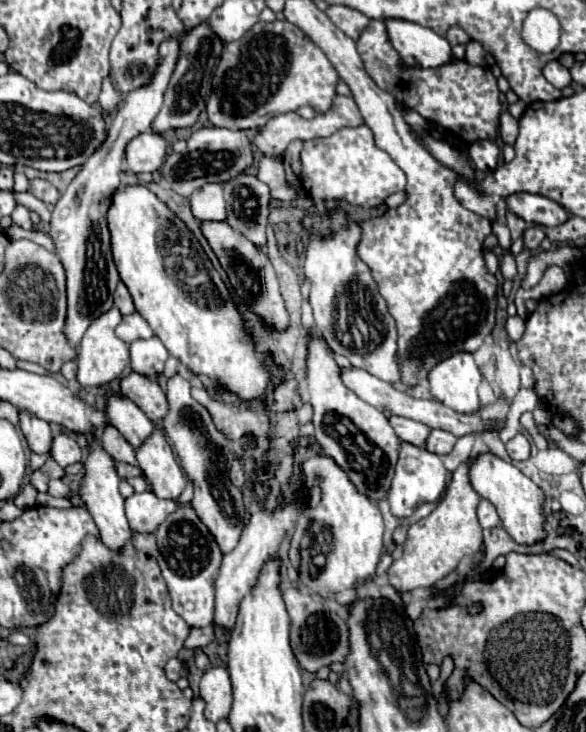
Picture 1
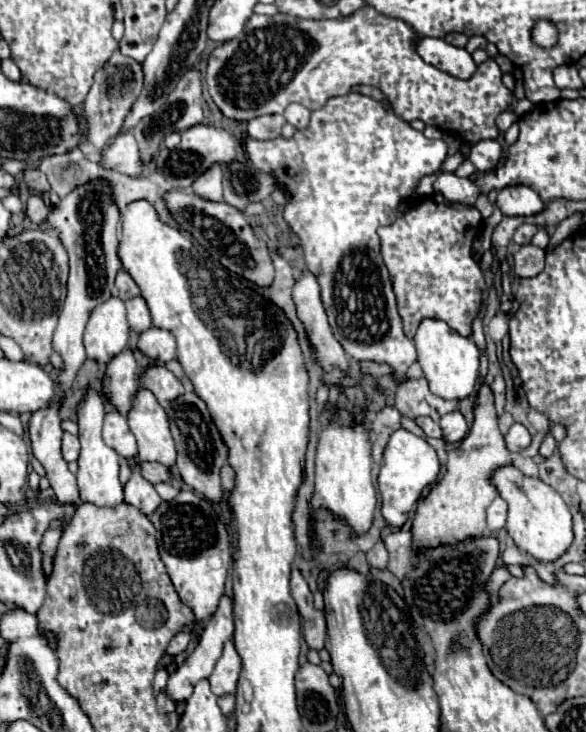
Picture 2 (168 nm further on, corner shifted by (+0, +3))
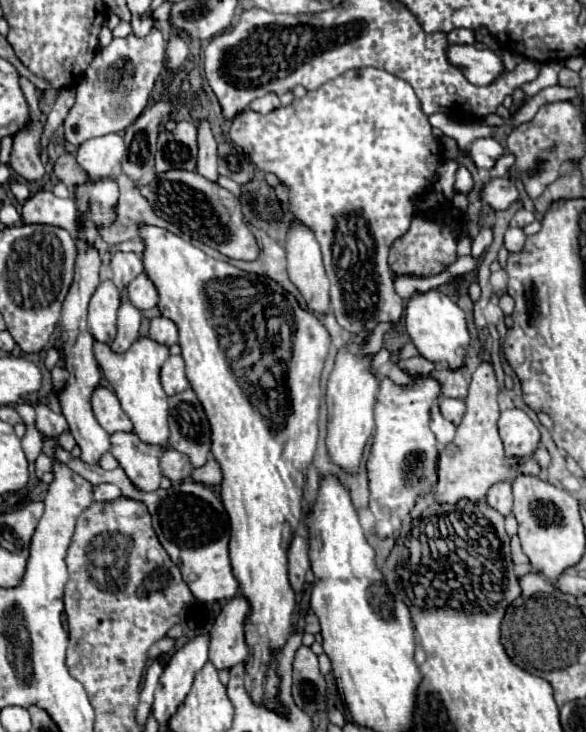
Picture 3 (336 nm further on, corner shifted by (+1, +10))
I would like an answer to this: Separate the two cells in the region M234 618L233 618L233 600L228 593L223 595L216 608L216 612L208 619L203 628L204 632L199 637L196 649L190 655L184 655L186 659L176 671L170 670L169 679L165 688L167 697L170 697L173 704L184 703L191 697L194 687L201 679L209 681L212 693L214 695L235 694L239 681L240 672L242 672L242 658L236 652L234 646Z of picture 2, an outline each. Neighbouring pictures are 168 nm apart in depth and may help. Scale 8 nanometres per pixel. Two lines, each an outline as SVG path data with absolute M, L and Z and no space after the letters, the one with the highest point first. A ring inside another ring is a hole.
M228 593L223 595L216 608L216 612L208 619L207 624L203 628L204 632L199 637L198 645L196 649L192 651L190 655L184 655L183 659L186 659L176 671L170 670L169 679L165 688L167 697L170 697L173 704L184 703L189 697L191 697L194 687L201 679L207 679L212 675L216 662L222 656L223 647L225 642L231 640L234 634L234 618L233 618L233 600Z
M233 639L225 642L222 656L216 662L212 675L207 678L214 695L235 694L239 675L242 672L242 658L236 652Z

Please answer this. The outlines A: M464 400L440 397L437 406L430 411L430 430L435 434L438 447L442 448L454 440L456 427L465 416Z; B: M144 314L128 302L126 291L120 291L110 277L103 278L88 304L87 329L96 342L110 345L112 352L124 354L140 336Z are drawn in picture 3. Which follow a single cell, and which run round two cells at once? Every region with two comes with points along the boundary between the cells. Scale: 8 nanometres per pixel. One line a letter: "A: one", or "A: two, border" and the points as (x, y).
A: two, border (437, 406), (440, 413), (456, 426)
B: two, border (122, 291), (121, 302), (117, 312), (117, 331), (110, 344)

